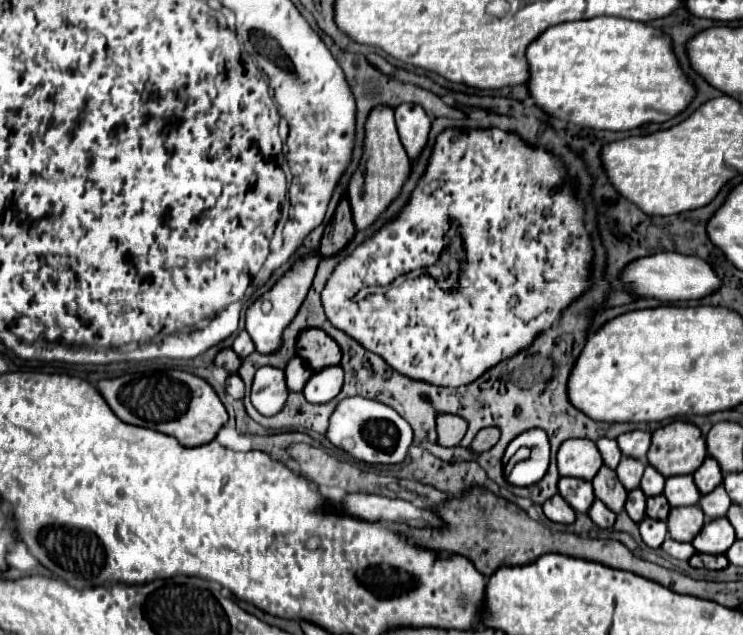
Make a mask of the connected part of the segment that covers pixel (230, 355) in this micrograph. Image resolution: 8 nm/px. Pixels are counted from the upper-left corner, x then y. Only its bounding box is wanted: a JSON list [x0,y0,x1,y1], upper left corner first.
[214,348,242,374]

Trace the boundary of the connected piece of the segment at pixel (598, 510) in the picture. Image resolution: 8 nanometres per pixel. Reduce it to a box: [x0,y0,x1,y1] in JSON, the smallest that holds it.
[588,500,616,528]

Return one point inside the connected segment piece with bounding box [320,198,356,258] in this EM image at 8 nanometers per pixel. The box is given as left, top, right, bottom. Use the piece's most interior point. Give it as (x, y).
(341, 230)

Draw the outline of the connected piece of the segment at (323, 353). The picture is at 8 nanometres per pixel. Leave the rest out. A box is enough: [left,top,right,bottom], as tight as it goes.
[296,328,342,372]

